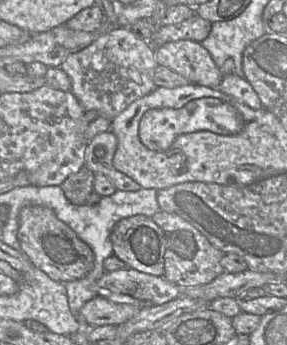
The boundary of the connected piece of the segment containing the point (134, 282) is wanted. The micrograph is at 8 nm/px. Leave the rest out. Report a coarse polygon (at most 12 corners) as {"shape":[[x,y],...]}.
{"shape":[[132,268],[105,272],[97,296],[139,309],[181,287]]}

